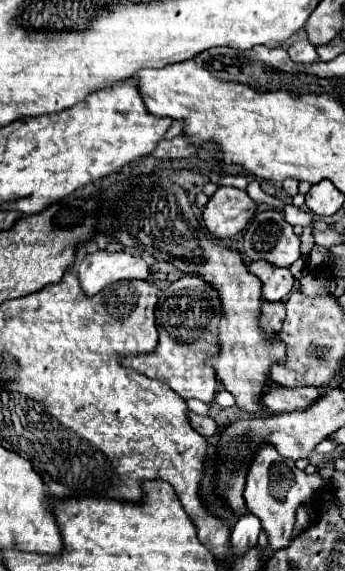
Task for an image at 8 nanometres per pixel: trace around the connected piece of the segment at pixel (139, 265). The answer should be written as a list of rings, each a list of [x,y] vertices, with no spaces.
[[[99,250],[99,252],[93,252],[93,254],[85,256],[85,260],[77,268],[77,276],[79,276],[79,282],[83,286],[83,292],[87,296],[93,296],[103,286],[119,282],[119,280],[133,280],[133,278],[149,280],[149,266],[147,266],[147,262],[141,256],[133,256],[131,252],[125,252],[125,250],[121,250],[121,252]]]

